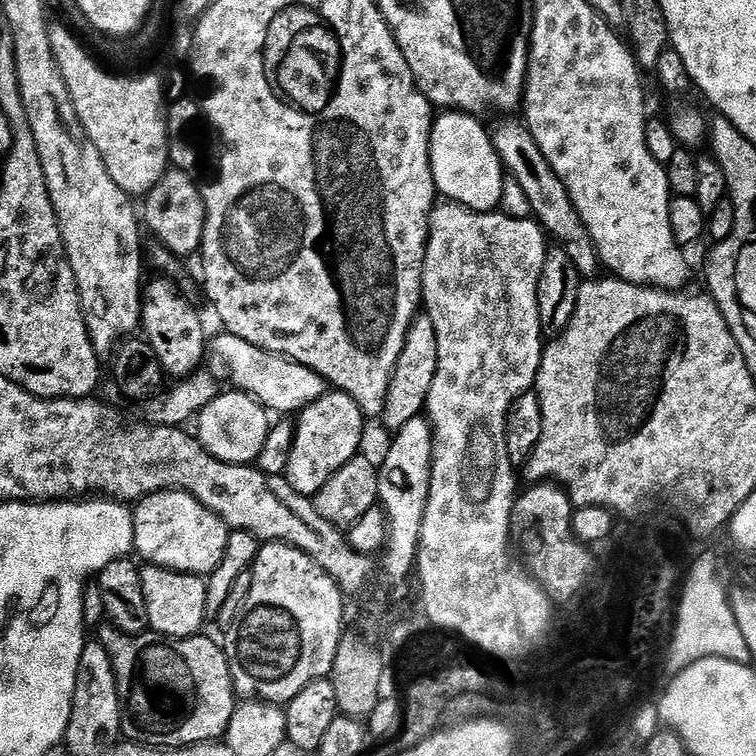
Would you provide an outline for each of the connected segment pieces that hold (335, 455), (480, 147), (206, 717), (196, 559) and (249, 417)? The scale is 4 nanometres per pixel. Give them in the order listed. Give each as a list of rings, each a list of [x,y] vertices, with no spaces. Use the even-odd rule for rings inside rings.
[[[329,391],[318,398],[318,402],[309,404],[296,420],[294,450],[290,450],[290,466],[286,473],[290,486],[300,495],[315,497],[331,476],[361,451],[364,423],[366,417],[358,402],[344,392]]]
[[[459,110],[435,117],[430,142],[432,173],[441,197],[476,212],[495,212],[500,208],[506,169],[500,163],[493,137],[480,123],[477,117]]]
[[[115,626],[101,627],[98,639],[110,654],[114,666],[120,699],[120,731],[125,741],[146,744],[150,748],[169,749],[216,742],[223,737],[230,726],[238,697],[232,684],[228,659],[217,641],[215,644],[207,634],[187,636],[181,640],[159,636],[151,630],[143,634],[129,634]]]
[[[169,490],[144,497],[135,505],[132,521],[135,551],[140,551],[139,559],[148,564],[207,578],[226,554],[228,525],[189,492]]]
[[[239,390],[231,391],[221,391],[220,395],[214,398],[214,402],[200,409],[194,432],[200,445],[214,458],[227,464],[252,466],[259,461],[262,446],[266,443],[266,434],[270,427],[270,413],[264,405],[259,404],[248,393]]]

